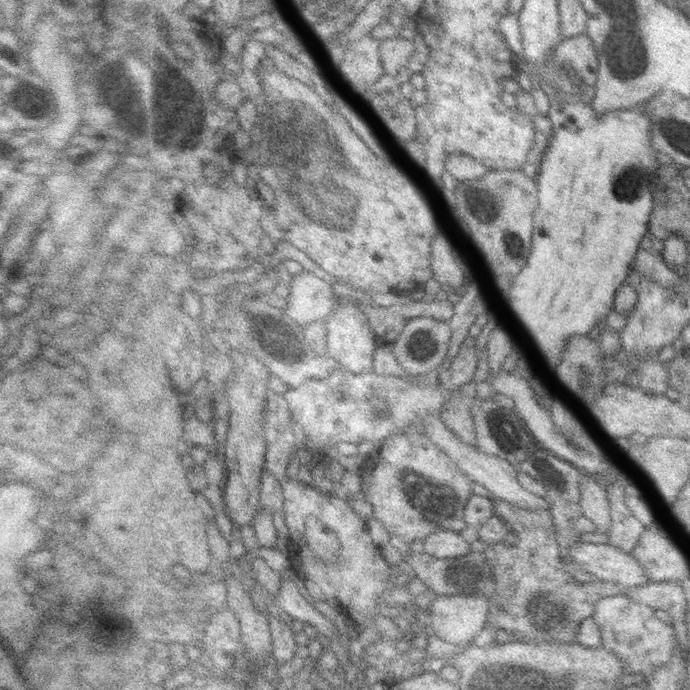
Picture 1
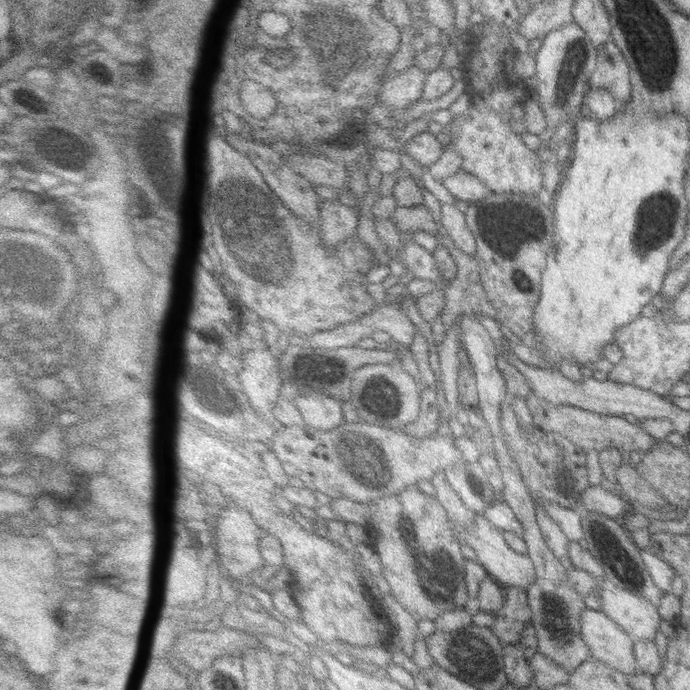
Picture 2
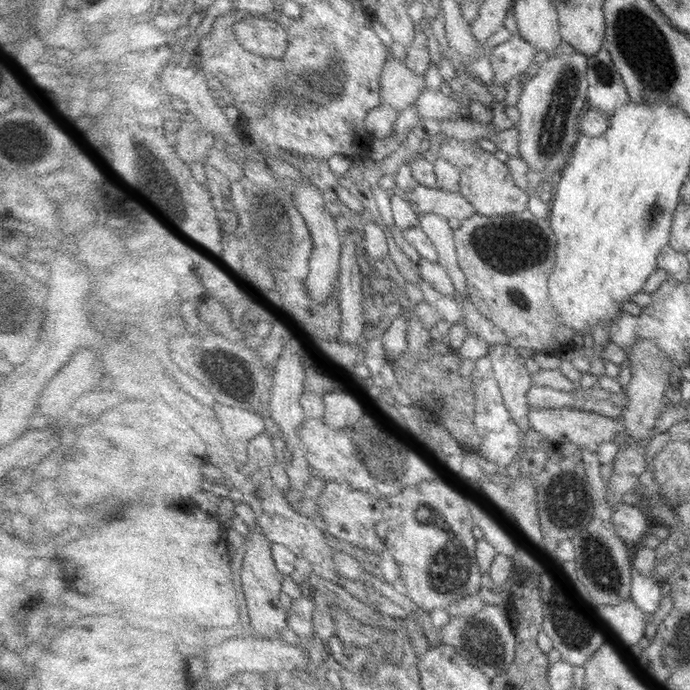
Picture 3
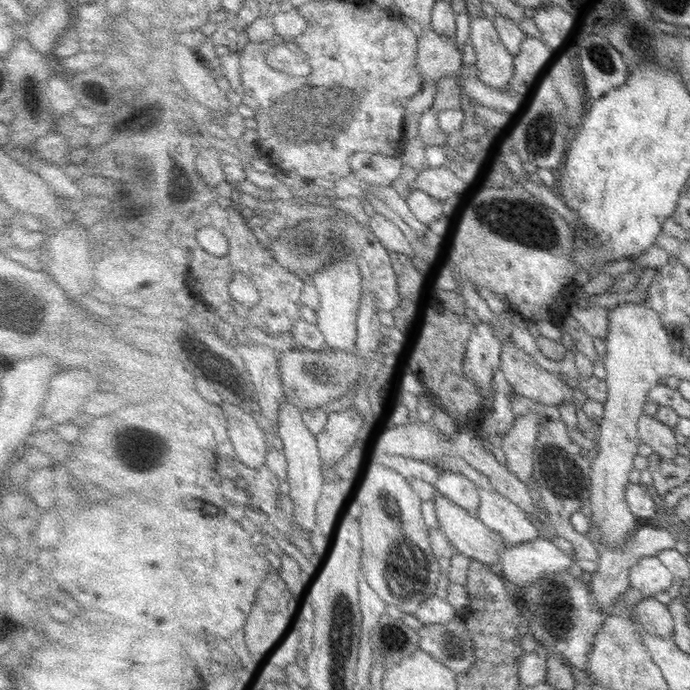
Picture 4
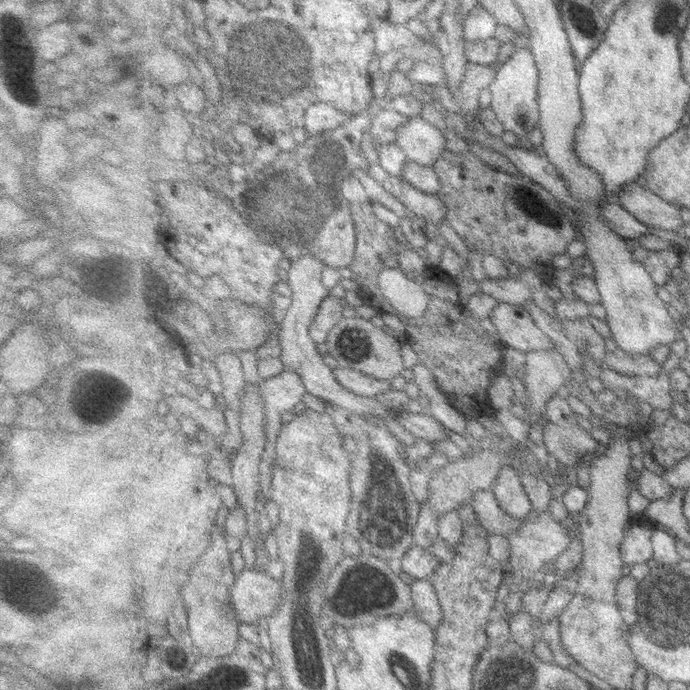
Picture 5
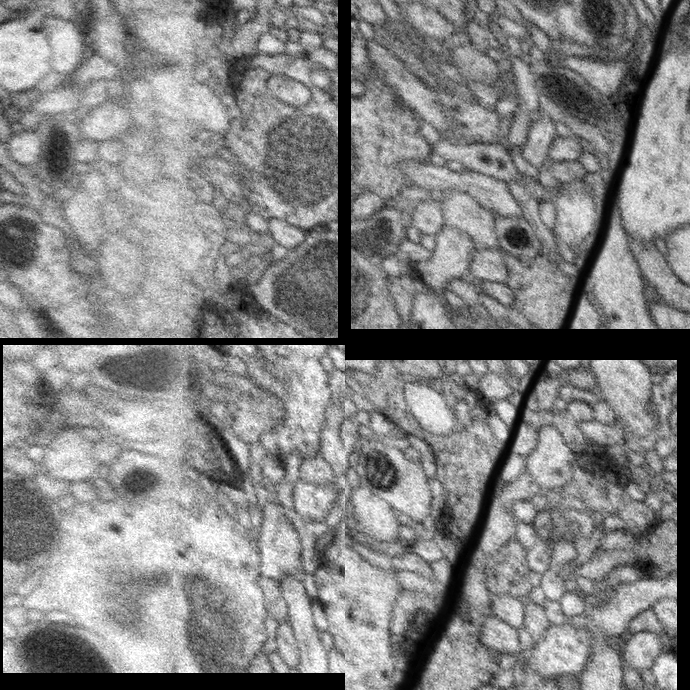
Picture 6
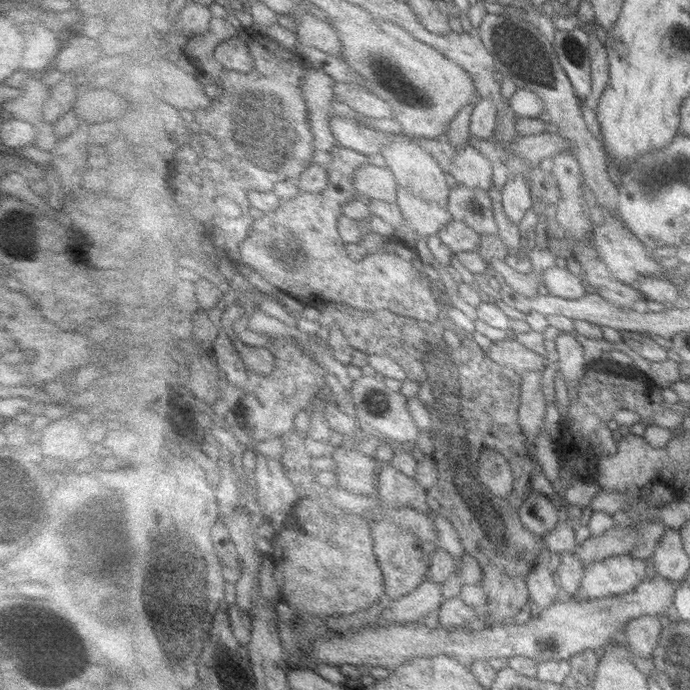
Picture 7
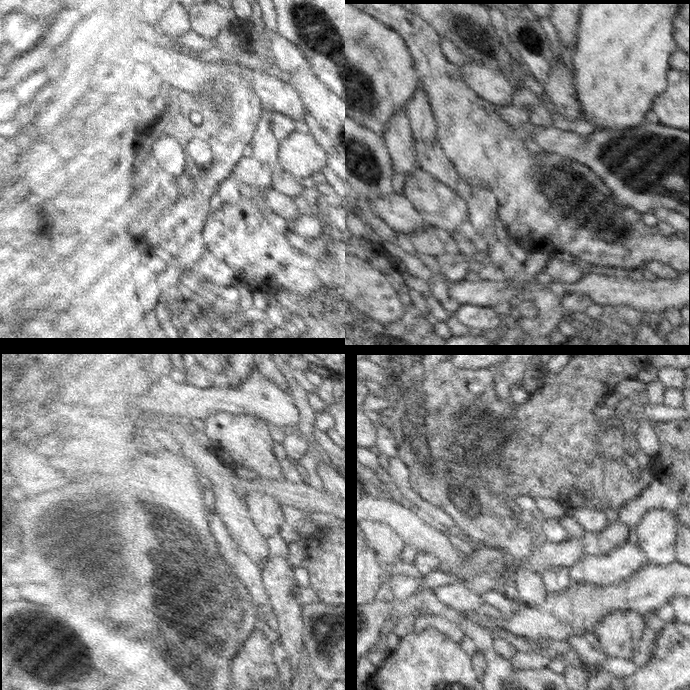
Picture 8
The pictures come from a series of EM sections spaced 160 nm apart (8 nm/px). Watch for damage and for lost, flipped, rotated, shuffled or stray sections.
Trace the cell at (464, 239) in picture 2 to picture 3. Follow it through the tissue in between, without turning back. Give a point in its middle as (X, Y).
(439, 231)

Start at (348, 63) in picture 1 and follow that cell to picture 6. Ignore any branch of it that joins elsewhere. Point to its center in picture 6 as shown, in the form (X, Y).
(473, 65)

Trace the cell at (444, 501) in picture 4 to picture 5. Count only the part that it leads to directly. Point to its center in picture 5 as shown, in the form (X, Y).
(492, 517)

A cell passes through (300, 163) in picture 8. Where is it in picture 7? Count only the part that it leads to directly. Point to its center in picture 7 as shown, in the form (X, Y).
(379, 184)

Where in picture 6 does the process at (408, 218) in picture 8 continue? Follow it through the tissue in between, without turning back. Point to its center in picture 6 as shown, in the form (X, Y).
(454, 254)

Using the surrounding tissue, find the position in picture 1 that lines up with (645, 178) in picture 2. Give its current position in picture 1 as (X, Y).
(622, 136)

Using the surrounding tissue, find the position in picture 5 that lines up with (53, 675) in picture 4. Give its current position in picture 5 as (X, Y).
(12, 608)

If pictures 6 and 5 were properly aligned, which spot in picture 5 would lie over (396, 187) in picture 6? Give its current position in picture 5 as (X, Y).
(337, 99)

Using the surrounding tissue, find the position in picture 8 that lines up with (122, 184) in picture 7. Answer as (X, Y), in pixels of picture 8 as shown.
(94, 158)

